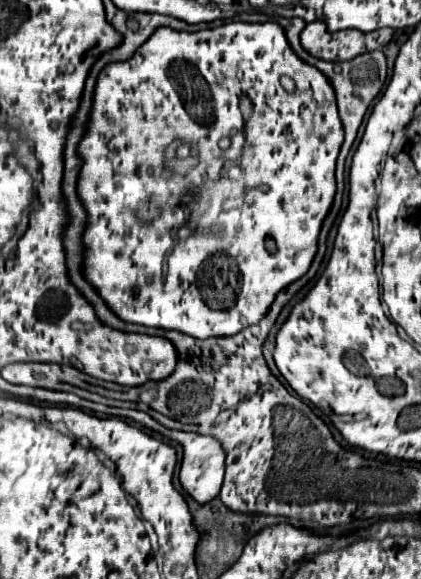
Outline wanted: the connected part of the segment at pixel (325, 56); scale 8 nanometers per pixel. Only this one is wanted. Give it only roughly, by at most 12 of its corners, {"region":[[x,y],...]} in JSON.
{"region":[[323,22],[301,32],[303,48],[343,62],[393,40],[395,30],[327,32]]}

